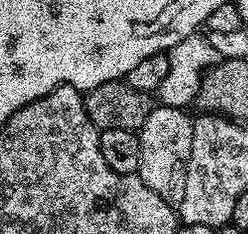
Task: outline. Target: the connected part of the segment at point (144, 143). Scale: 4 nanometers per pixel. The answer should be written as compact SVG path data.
M158 104L147 115L147 123L143 123L139 130L139 167L137 173L163 203L179 207L183 203L183 191L187 191L187 163L191 159L191 135L193 134L194 118L188 117L185 109L176 109L170 105Z

